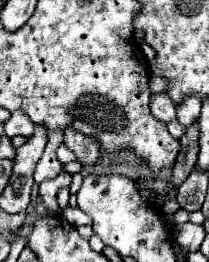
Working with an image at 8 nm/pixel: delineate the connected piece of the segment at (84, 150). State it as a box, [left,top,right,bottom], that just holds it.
[65,127,101,165]

